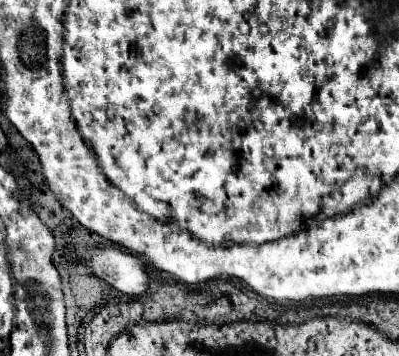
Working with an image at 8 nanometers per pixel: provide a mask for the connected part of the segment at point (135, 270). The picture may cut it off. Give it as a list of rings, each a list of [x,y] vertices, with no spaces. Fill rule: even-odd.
[[[114,247],[94,251],[90,259],[90,269],[96,277],[104,279],[126,295],[144,295],[150,285],[144,261],[132,253],[122,253]]]

